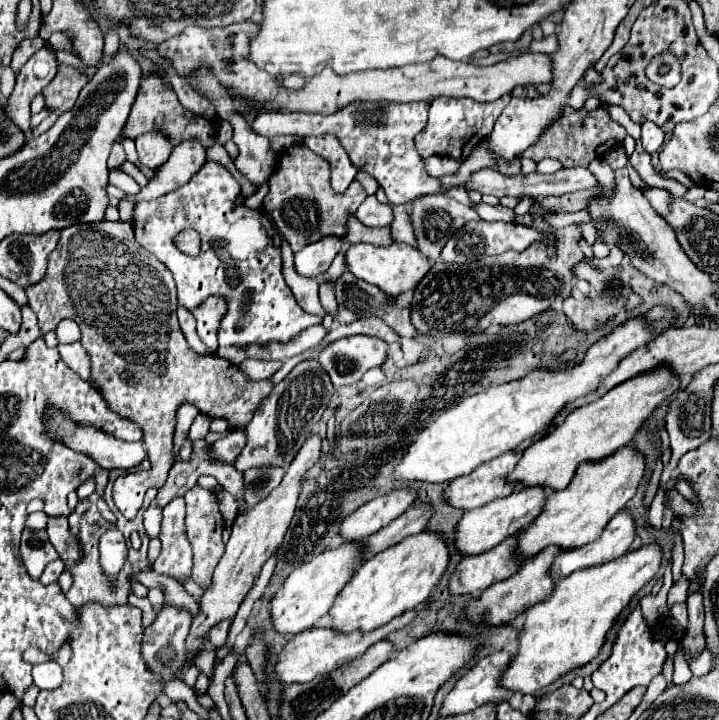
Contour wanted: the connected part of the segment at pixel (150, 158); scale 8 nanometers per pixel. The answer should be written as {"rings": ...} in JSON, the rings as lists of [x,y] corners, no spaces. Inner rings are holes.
{"rings":[[[154,129],[150,133],[144,133],[144,135],[136,137],[138,159],[140,159],[140,163],[144,167],[156,169],[164,161],[168,161],[172,149],[174,149],[172,147],[172,141],[160,129]]]}

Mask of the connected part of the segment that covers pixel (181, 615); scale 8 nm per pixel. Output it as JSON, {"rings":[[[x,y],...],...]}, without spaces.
{"rings":[[[164,605],[158,613],[156,619],[150,627],[146,627],[144,631],[144,639],[142,639],[142,657],[148,663],[148,667],[154,673],[160,673],[164,679],[170,679],[172,673],[176,673],[176,669],[180,669],[180,665],[184,665],[184,641],[188,637],[188,613],[176,607],[168,607]]]}

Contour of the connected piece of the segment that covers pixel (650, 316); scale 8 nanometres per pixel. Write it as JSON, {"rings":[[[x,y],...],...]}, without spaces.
{"rings":[[[654,305],[644,315],[616,325],[612,333],[590,345],[580,363],[558,369],[536,369],[522,379],[490,387],[478,395],[466,397],[464,401],[442,413],[418,435],[418,439],[404,455],[402,463],[396,467],[394,477],[398,481],[406,481],[402,485],[412,485],[416,481],[452,481],[456,477],[462,477],[464,473],[470,473],[480,463],[514,449],[516,445],[520,445],[520,441],[532,439],[536,433],[546,435],[564,405],[570,405],[572,401],[596,391],[600,381],[608,377],[612,369],[616,369],[620,357],[626,357],[628,353],[640,349],[640,345],[648,345],[660,333],[664,333],[664,329],[676,327],[678,321],[680,313],[672,305]]]}

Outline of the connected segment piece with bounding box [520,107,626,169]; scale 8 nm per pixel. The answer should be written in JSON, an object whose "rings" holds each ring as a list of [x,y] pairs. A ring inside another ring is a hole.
{"rings":[[[568,107],[538,137],[536,145],[532,145],[532,149],[526,149],[520,157],[528,157],[532,161],[540,161],[540,159],[552,157],[552,159],[558,159],[562,163],[562,167],[566,167],[566,169],[570,169],[570,167],[588,167],[590,161],[594,161],[596,157],[604,155],[612,147],[622,145],[624,137],[626,137],[626,129],[622,125],[618,125],[616,121],[612,121],[604,109],[596,109],[596,111],[578,109],[576,111],[576,109]]]}

